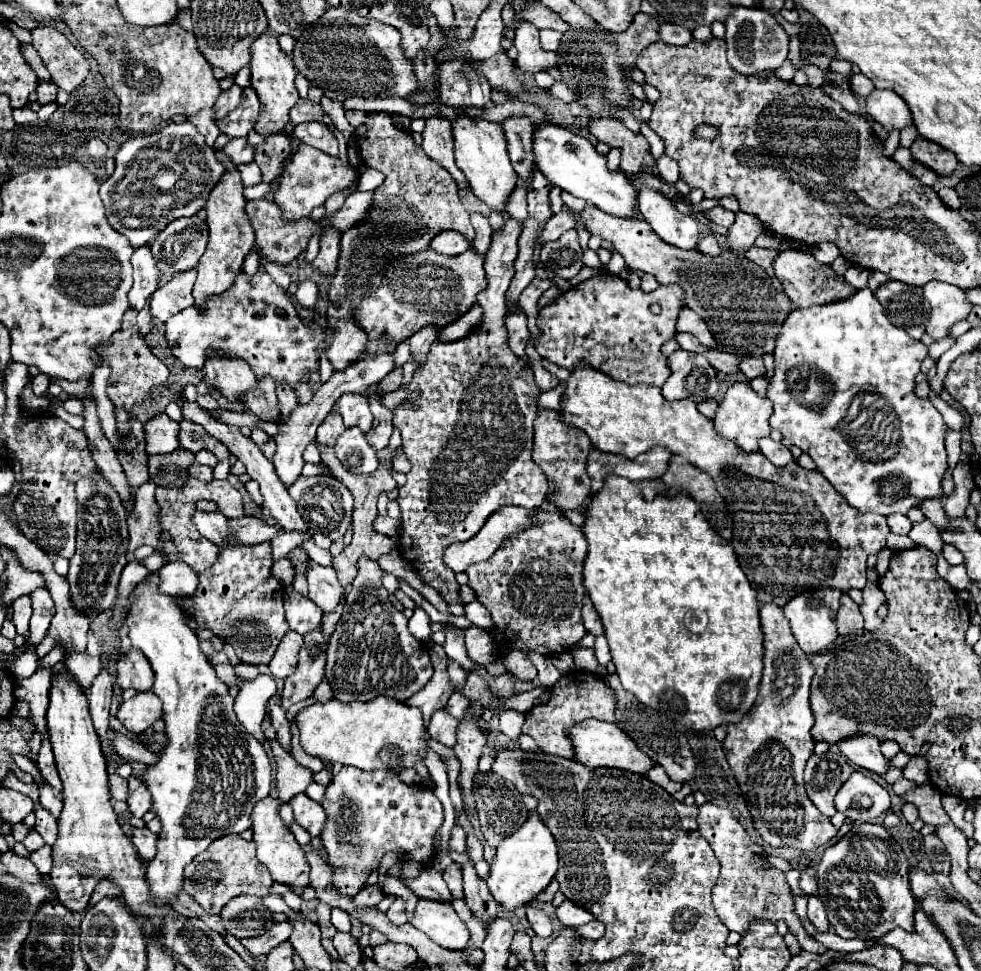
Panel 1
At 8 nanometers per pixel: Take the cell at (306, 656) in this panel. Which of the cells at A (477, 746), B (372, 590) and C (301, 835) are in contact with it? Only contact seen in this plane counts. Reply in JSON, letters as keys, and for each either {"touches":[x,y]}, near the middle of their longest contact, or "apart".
{"A":"apart","B":{"touches":[325,659]},"C":"apart"}

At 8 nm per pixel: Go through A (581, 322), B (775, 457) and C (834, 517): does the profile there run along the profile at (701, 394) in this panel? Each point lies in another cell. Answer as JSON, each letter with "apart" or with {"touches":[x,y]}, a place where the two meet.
{"A":{"touches":[669,371]},"B":"apart","C":{"touches":[676,399]}}

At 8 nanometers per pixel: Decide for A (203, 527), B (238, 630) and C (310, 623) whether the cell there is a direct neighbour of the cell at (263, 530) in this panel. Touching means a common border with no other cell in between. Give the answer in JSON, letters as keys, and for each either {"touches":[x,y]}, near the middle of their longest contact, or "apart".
{"A":{"touches":[227,527]},"B":{"touches":[252,544]},"C":"apart"}

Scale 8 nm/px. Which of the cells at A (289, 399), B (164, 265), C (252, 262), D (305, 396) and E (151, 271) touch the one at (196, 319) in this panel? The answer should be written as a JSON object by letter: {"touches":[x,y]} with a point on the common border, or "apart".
{"A":{"touches":[286,384]},"B":"apart","C":{"touches":[252,277]},"D":{"touches":[301,380]},"E":"apart"}

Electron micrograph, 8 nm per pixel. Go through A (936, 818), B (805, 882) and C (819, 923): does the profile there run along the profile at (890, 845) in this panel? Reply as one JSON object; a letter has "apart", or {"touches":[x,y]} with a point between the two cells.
{"A":"apart","B":{"touches":[816,885]},"C":{"touches":[825,910]}}

